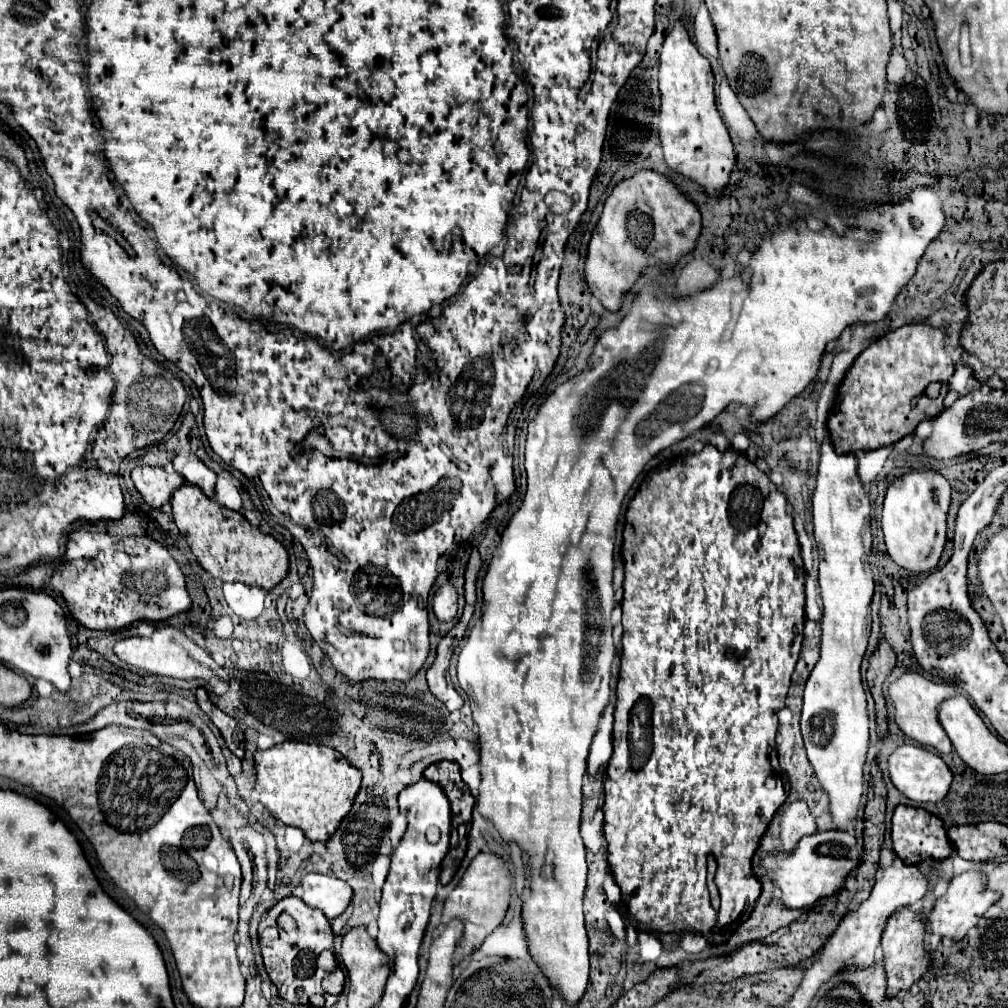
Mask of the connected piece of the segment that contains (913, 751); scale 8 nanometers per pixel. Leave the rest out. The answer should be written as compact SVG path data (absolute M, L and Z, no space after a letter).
M899 746L891 756L889 756L889 776L893 786L907 796L913 802L939 802L947 796L949 786L953 782L953 772L949 770L949 766L941 760L941 756L921 748L921 746Z

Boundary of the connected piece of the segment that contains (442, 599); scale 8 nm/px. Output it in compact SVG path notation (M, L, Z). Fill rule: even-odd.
M451 582L443 584L437 590L437 594L433 598L433 612L441 622L455 618L455 614L457 614L457 592L455 592L455 586Z

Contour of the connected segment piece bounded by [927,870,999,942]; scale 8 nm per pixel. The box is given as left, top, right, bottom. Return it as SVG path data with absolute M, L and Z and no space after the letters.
M969 870L965 874L955 876L949 882L947 892L935 902L929 918L927 918L927 928L931 934L937 934L941 938L951 938L953 942L961 942L967 932L977 926L979 918L987 912L989 906L993 906L999 900L999 894L993 890L987 890L987 886L983 884L983 876L979 876L979 872Z

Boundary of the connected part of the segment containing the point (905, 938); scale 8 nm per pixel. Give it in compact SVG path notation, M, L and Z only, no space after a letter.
M901 908L891 916L885 924L885 930L881 934L881 948L883 948L883 968L887 978L887 998L895 998L899 992L907 992L921 976L927 972L929 962L925 960L925 922L921 920L919 912L913 912L911 908Z

